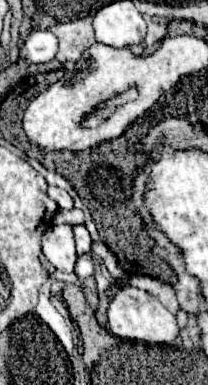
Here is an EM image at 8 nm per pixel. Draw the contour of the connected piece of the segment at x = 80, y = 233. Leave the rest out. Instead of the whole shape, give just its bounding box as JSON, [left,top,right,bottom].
[74,226,92,254]

